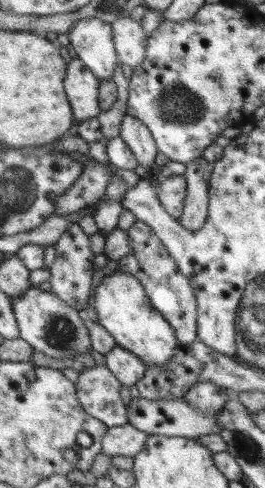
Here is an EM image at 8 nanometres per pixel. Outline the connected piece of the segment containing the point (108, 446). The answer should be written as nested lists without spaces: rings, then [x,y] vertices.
[[[129,423],[118,427],[108,427],[108,432],[102,439],[102,453],[111,457],[135,457],[145,447],[147,438],[147,433],[137,430]]]

